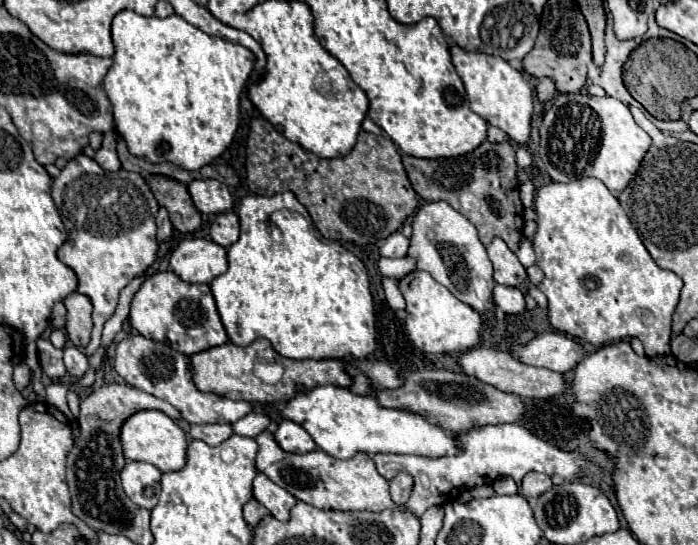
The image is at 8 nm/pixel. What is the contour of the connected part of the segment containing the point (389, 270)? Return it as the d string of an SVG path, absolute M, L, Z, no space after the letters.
M381 257L379 259L379 271L383 275L391 275L395 279L401 279L403 275L415 271L415 261L411 257L403 257L403 259L389 259L389 257Z

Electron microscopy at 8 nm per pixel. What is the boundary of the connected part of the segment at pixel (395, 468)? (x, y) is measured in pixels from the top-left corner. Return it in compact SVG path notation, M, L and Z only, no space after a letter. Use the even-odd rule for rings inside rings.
M483 425L471 427L465 433L453 435L459 453L457 455L443 455L443 457L423 457L423 455L393 455L393 453L375 453L373 461L377 473L391 481L399 471L409 471L415 477L415 489L409 499L411 513L421 517L433 505L445 505L453 501L453 497L475 485L491 485L497 477L509 475L519 485L525 473L539 471L545 475L561 475L563 479L573 479L581 475L589 467L577 453L563 451L553 443L547 443L535 437L521 425ZM387 465L387 471L385 471Z

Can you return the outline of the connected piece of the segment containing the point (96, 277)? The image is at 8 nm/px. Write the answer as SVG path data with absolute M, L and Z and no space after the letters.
M79 153L65 165L61 175L53 179L51 189L65 229L71 231L57 257L77 273L77 293L87 295L93 303L93 337L85 347L85 355L91 359L101 345L103 323L115 315L121 289L133 277L147 271L157 257L155 215L159 203L139 173L125 169L115 173L103 171L85 153Z

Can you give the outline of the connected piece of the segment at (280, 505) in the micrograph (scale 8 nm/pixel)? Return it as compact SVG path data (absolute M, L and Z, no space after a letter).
M257 473L253 481L253 497L263 507L267 507L269 513L279 521L287 521L291 507L297 503L297 499L291 493L269 481L263 473Z

